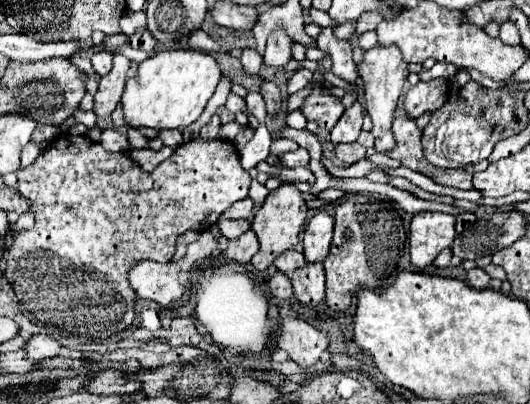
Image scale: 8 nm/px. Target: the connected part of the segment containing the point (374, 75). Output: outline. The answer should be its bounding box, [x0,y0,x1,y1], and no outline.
[360,45,408,153]

